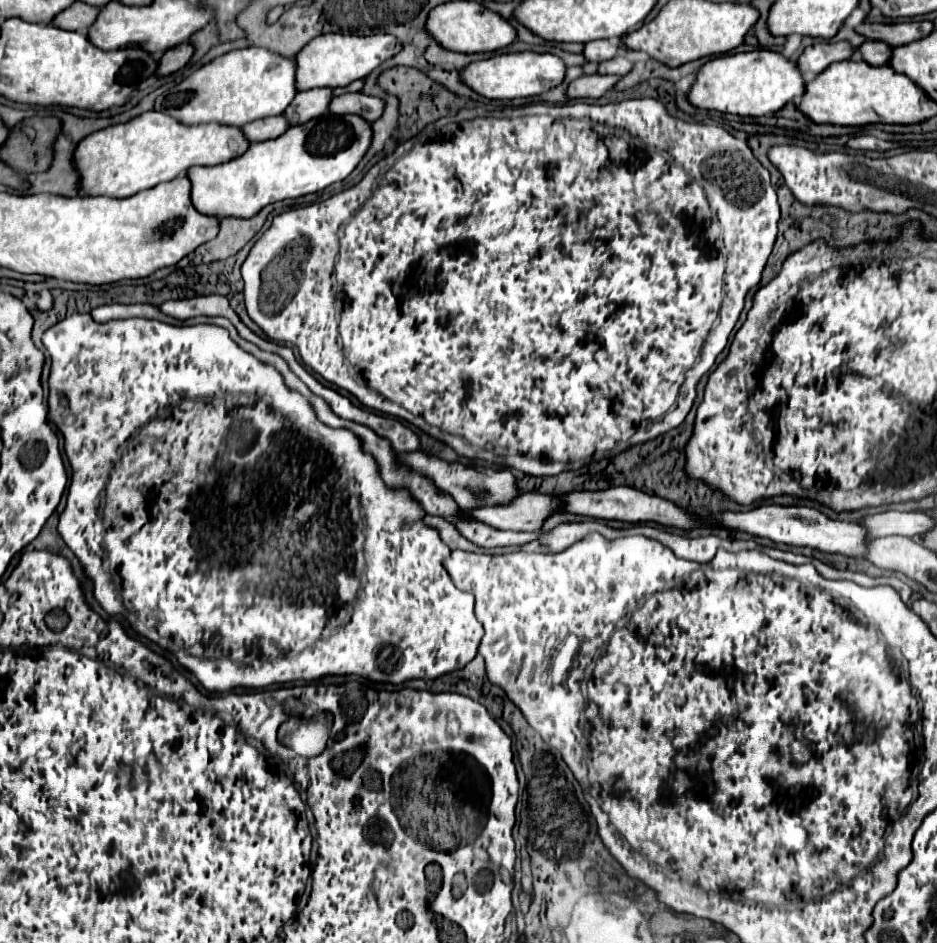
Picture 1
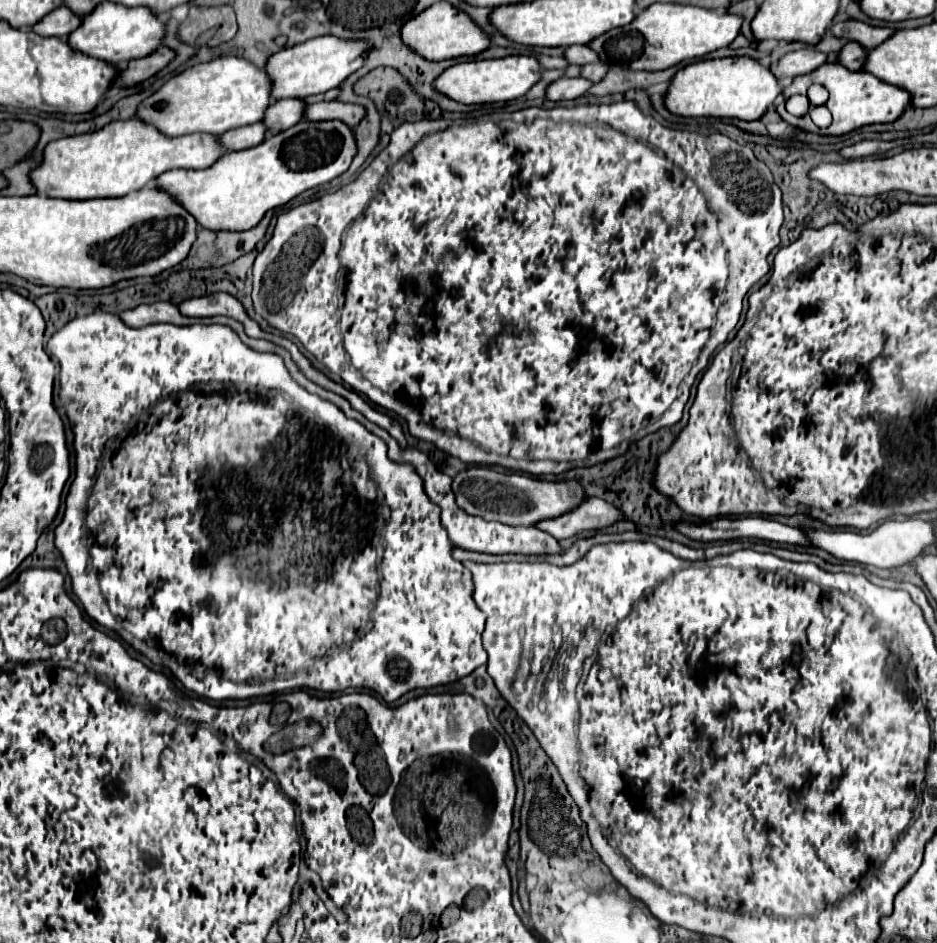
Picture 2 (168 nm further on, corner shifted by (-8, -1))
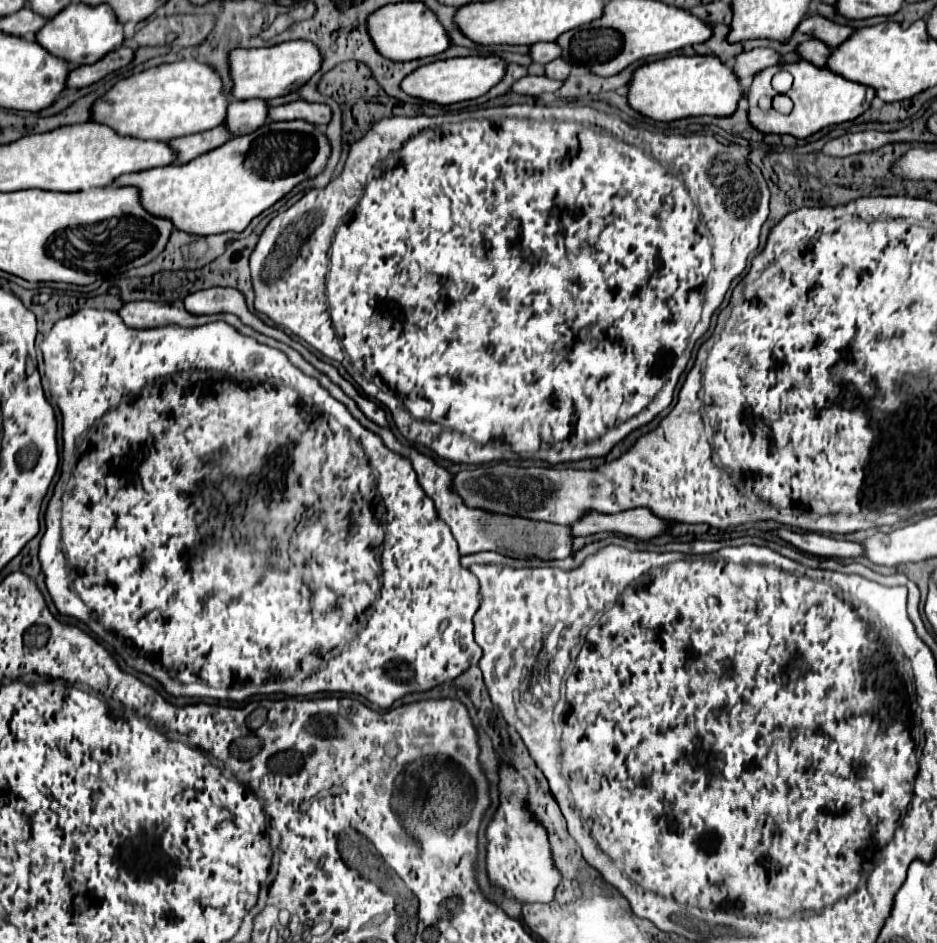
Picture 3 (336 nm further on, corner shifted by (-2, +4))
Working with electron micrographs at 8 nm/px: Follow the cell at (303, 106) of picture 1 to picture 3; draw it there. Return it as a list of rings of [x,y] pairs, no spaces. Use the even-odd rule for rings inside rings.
[[[234,100],[228,106],[228,118],[226,126],[230,126],[234,136],[244,136],[250,134],[258,128],[262,128],[270,116],[268,116],[270,106],[262,100]]]

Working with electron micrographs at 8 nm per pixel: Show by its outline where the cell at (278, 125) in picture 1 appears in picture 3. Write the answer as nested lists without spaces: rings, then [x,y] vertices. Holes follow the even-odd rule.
[[[222,124],[222,126],[216,126],[214,130],[174,138],[174,140],[170,140],[170,144],[174,146],[174,150],[178,150],[178,162],[186,164],[192,158],[198,158],[200,154],[226,144],[230,138],[234,138],[234,134],[230,134],[230,128],[226,124]]]

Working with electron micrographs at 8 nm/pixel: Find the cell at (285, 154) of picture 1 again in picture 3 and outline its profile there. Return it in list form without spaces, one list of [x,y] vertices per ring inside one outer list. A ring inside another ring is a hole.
[[[302,120],[292,122],[268,122],[266,126],[258,128],[252,134],[246,136],[234,136],[220,148],[214,148],[188,164],[174,164],[174,166],[162,166],[162,168],[150,168],[134,174],[126,174],[124,178],[118,178],[116,184],[122,186],[136,186],[140,190],[140,200],[150,214],[170,218],[174,228],[198,234],[198,236],[210,236],[220,232],[242,232],[246,226],[256,218],[260,212],[270,208],[274,202],[278,202],[282,196],[286,196],[298,182],[304,178],[314,178],[320,174],[328,160],[330,160],[330,140],[318,126]]]

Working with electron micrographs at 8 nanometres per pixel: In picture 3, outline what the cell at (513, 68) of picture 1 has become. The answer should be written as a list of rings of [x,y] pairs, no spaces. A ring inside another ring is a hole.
[[[466,56],[466,58],[436,60],[432,64],[420,66],[410,76],[406,76],[402,82],[402,90],[410,96],[446,106],[446,104],[484,96],[490,88],[502,82],[502,78],[506,76],[506,68],[508,68],[508,62],[502,60],[500,56]]]

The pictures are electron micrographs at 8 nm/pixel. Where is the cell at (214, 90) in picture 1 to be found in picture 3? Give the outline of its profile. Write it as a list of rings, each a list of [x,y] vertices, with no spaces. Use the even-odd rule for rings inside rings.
[[[180,60],[120,80],[94,104],[92,120],[110,124],[118,134],[142,140],[172,140],[224,124],[230,102],[232,94],[224,92],[222,76],[212,66]]]

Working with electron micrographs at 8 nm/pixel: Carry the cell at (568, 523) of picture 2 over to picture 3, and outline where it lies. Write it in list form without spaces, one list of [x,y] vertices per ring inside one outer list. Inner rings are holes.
[[[630,508],[618,514],[598,514],[590,510],[578,522],[570,524],[570,530],[572,536],[588,536],[596,532],[620,532],[624,536],[648,540],[664,532],[666,526],[668,522],[654,516],[648,508]]]

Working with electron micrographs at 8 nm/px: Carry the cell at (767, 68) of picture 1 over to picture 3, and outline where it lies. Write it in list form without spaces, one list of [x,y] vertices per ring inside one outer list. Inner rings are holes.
[[[670,56],[640,66],[630,82],[628,102],[640,114],[670,122],[688,116],[730,116],[744,98],[744,88],[734,74],[734,68],[716,56]]]

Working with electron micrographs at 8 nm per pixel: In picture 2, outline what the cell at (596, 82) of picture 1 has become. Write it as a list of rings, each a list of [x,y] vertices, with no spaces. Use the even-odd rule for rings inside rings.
[[[558,79],[554,83],[550,83],[546,87],[546,99],[550,101],[566,101],[566,99],[576,99],[580,95],[584,95],[588,89],[592,87],[592,83],[588,83],[586,79]]]

